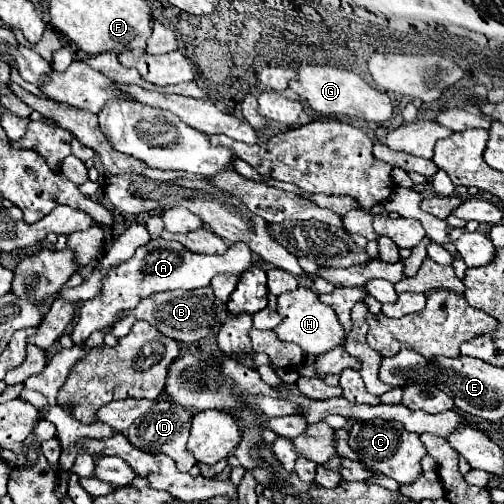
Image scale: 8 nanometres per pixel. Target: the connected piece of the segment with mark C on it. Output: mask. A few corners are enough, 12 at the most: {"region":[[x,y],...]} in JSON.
{"region":[[373,419],[349,431],[373,471],[413,483],[425,447],[403,425]]}

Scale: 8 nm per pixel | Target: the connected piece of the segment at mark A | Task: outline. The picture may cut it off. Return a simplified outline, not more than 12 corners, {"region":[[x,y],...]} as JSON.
{"region":[[161,237],[111,269],[103,291],[79,307],[83,343],[119,311],[167,289],[207,287],[251,267],[245,243],[201,255]]}

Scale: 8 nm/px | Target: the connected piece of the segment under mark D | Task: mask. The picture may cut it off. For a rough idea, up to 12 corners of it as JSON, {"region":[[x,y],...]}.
{"region":[[161,399],[129,427],[131,445],[165,453],[187,473],[193,413]]}

